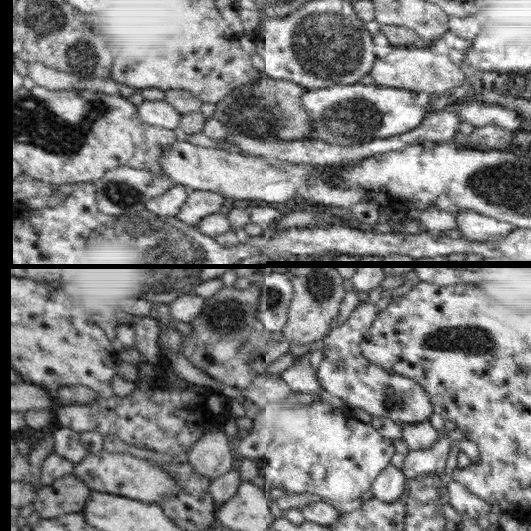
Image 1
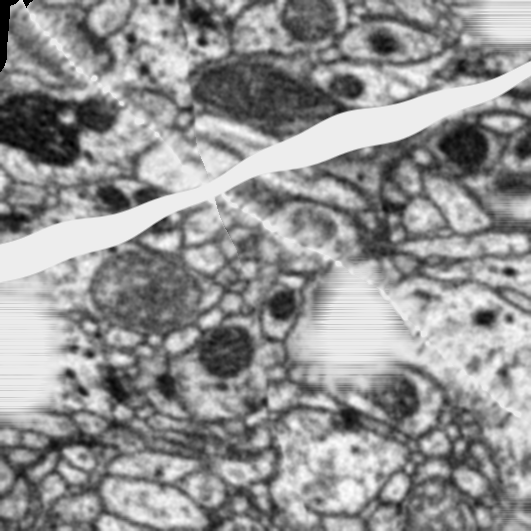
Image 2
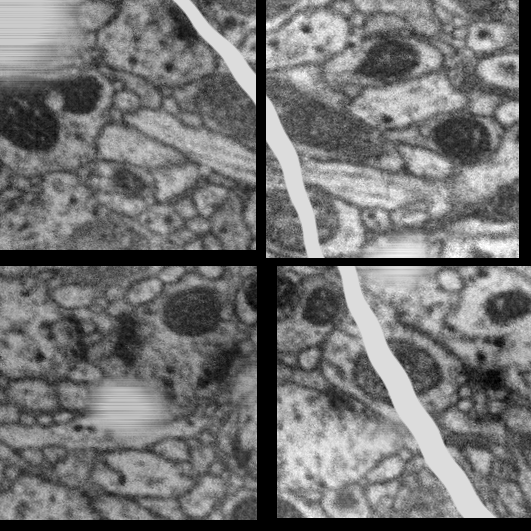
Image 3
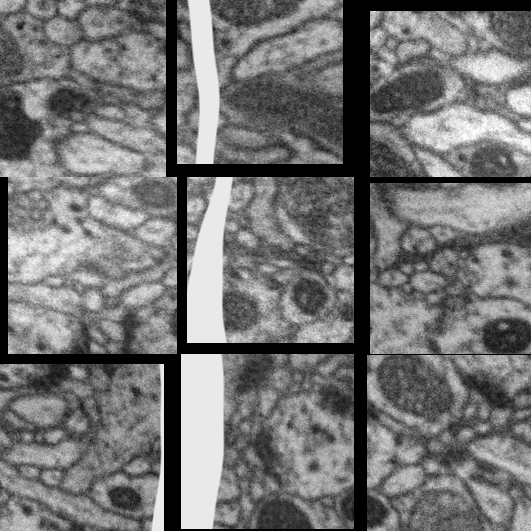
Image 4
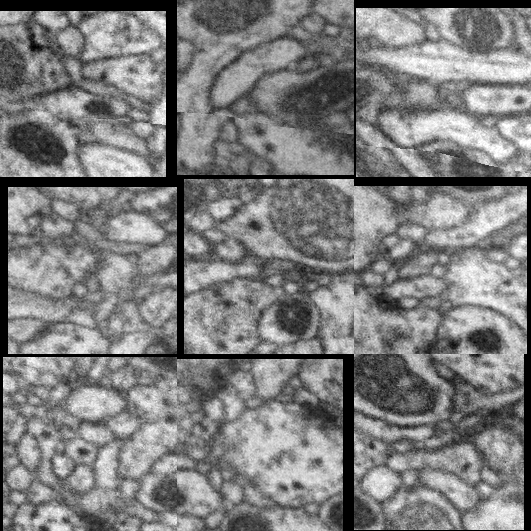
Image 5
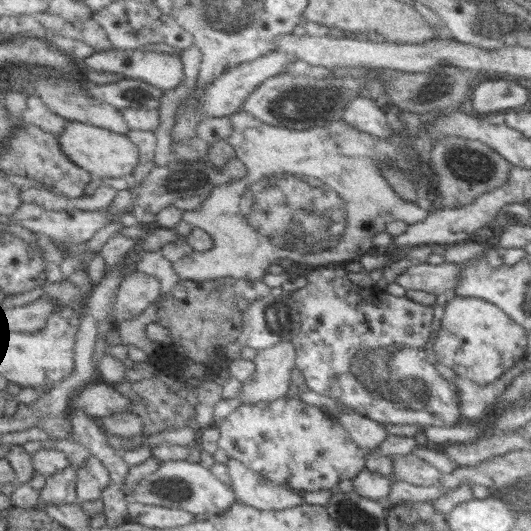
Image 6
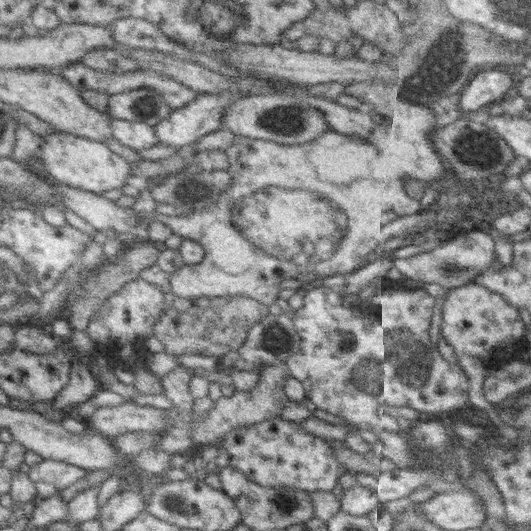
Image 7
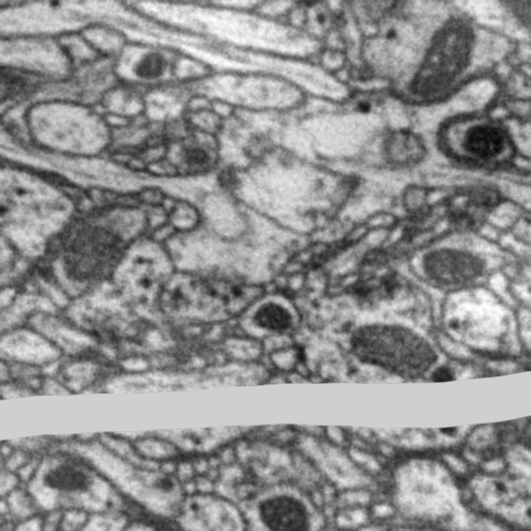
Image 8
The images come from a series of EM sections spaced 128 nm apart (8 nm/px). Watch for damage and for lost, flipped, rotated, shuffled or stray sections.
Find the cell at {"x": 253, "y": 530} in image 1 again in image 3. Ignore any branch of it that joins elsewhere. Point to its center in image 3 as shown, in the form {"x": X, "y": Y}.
{"x": 199, "y": 505}

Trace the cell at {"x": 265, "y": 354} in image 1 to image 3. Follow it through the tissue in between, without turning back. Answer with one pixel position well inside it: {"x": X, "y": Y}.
{"x": 189, "y": 336}

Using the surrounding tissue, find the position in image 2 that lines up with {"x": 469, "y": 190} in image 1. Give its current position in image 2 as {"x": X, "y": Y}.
{"x": 467, "y": 197}

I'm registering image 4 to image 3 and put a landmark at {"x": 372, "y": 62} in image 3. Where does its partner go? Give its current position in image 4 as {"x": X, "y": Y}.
{"x": 409, "y": 88}

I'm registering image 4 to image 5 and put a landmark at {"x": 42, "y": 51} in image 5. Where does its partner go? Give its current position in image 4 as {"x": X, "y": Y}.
{"x": 26, "y": 41}

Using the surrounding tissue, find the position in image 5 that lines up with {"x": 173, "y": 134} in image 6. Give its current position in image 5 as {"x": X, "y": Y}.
{"x": 182, "y": 134}

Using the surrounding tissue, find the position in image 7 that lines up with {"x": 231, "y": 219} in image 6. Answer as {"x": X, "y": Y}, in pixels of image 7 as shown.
{"x": 231, "y": 234}

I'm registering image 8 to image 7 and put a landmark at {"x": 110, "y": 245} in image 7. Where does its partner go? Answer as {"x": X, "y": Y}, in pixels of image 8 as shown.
{"x": 109, "y": 208}

